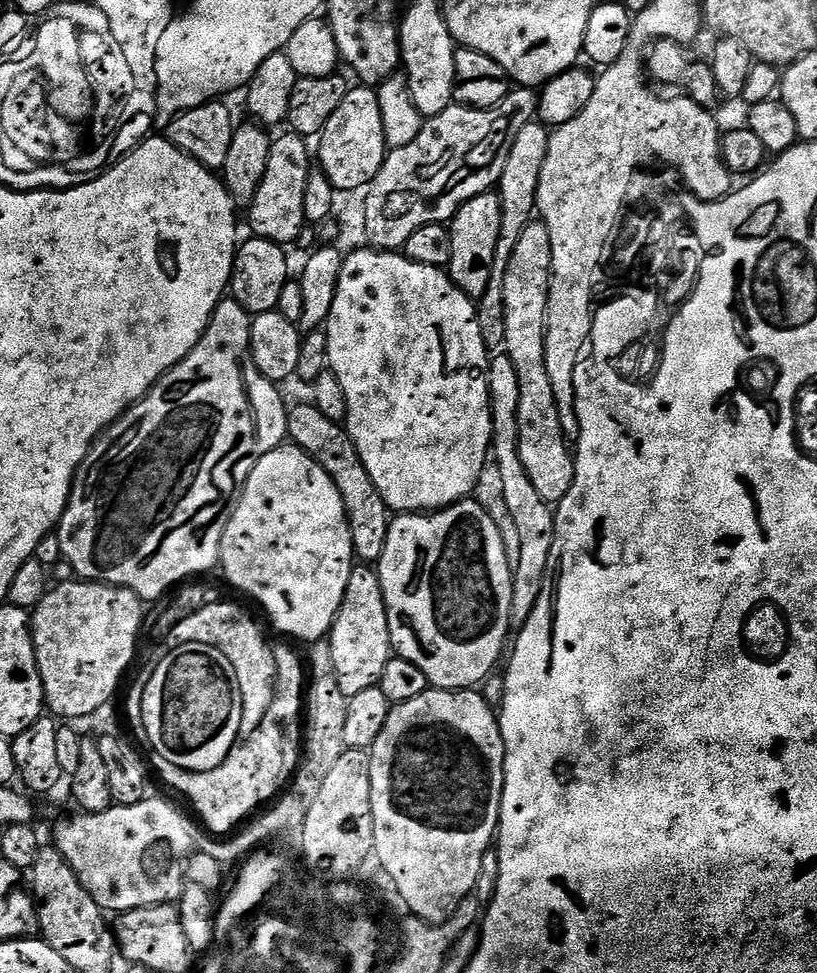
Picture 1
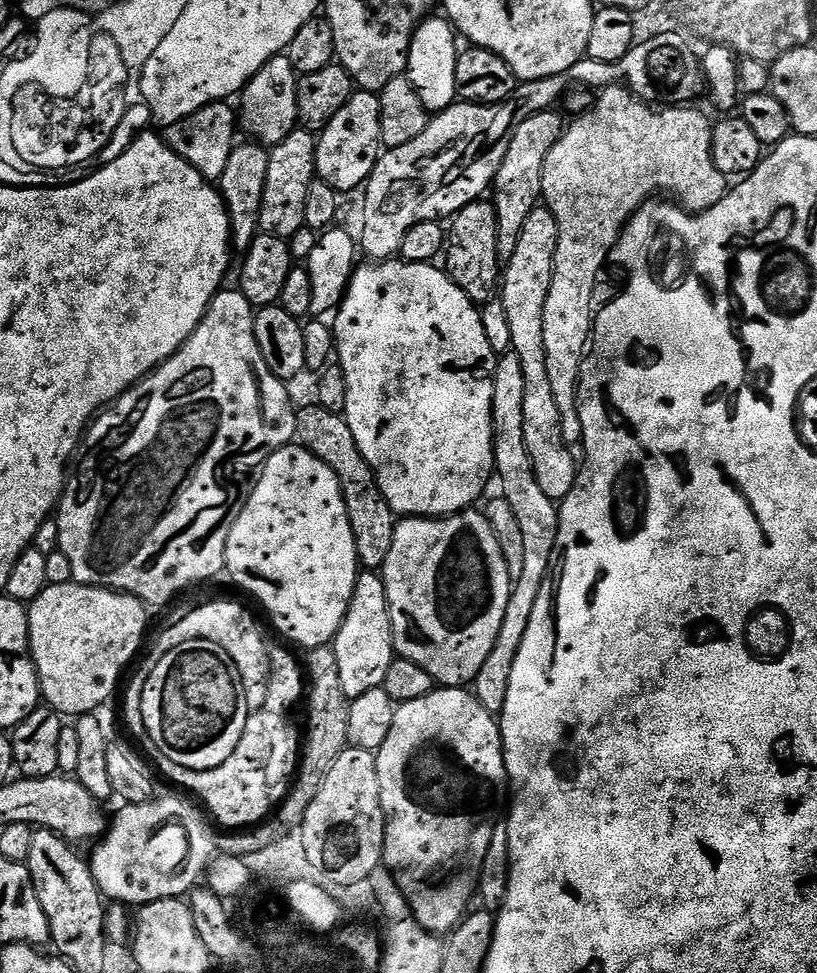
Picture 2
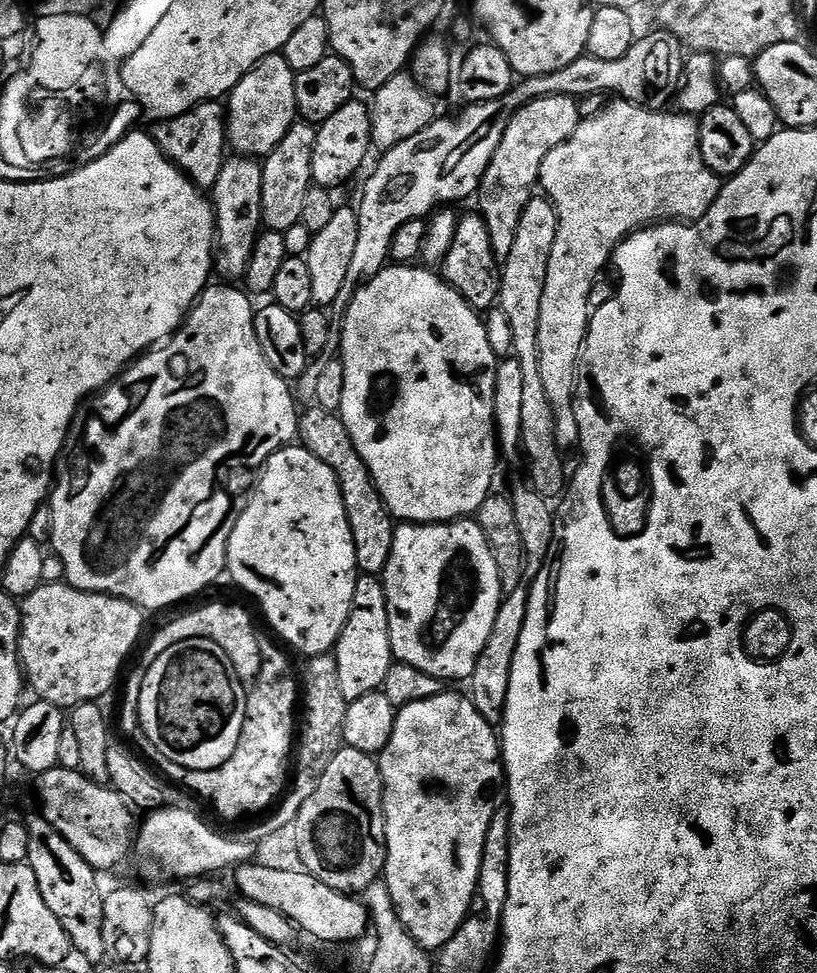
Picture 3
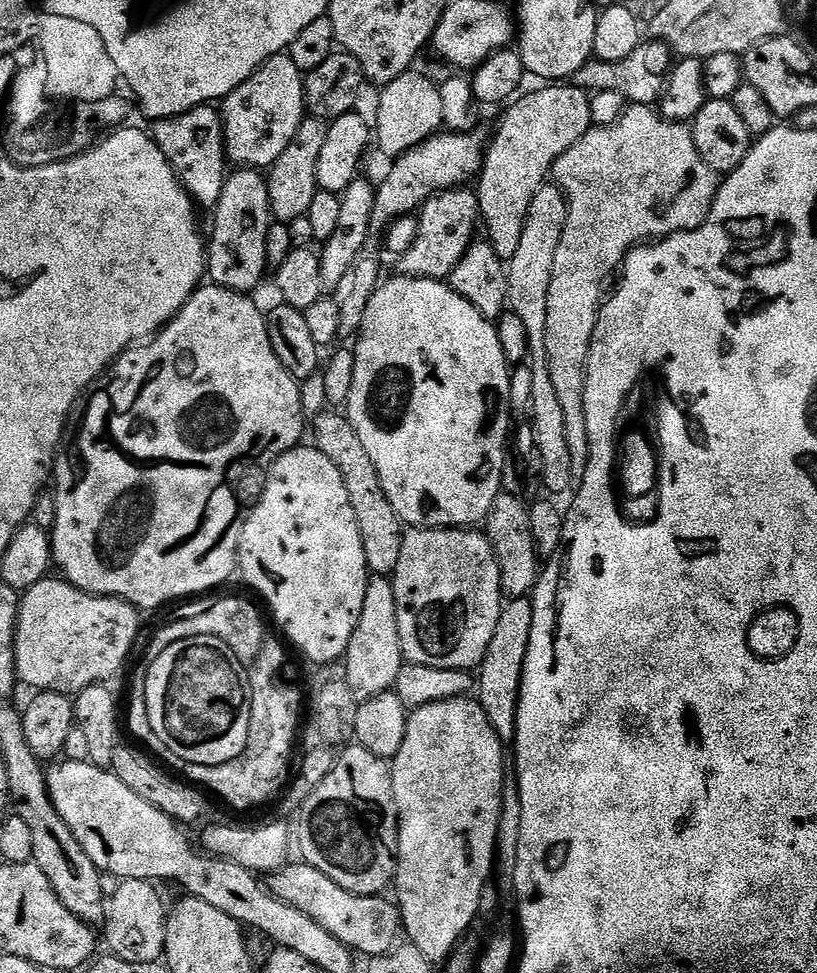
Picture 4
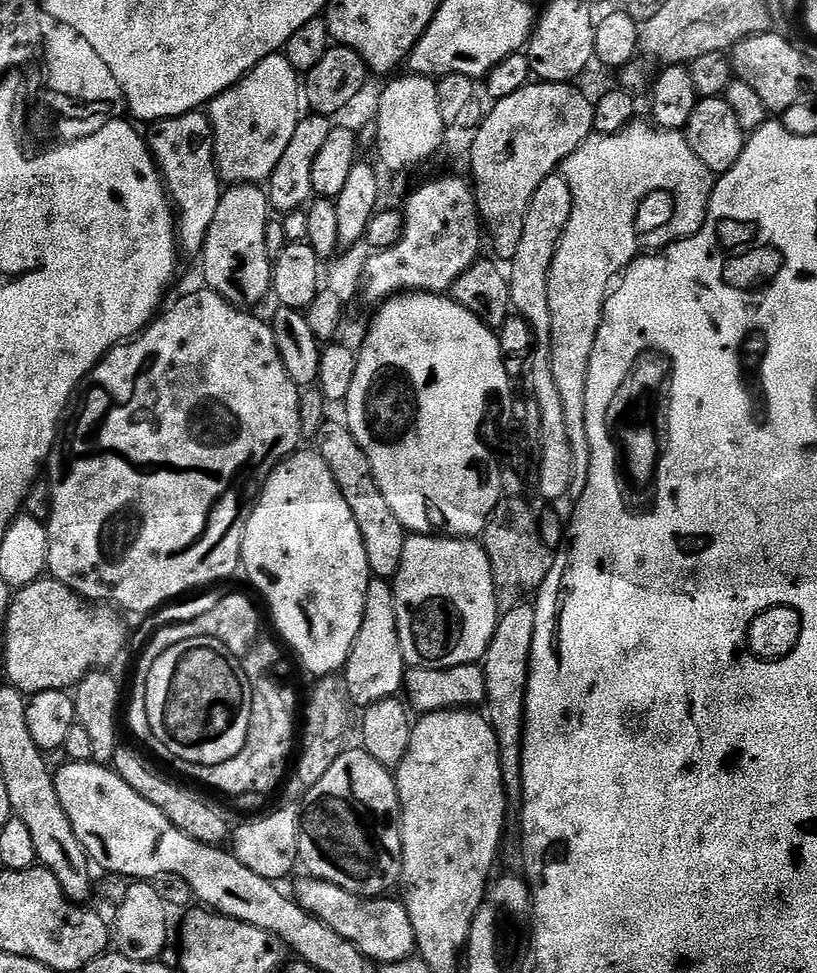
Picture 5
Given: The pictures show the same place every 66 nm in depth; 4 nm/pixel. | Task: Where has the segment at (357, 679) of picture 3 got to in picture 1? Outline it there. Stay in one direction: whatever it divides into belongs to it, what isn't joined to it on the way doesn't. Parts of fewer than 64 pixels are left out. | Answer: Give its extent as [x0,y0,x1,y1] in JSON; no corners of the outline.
[330,562,394,696]

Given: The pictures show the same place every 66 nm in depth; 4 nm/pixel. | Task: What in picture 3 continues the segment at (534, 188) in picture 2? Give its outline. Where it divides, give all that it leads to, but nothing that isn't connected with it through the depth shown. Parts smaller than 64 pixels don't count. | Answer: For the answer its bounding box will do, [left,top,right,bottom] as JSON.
[478,96,582,262]

